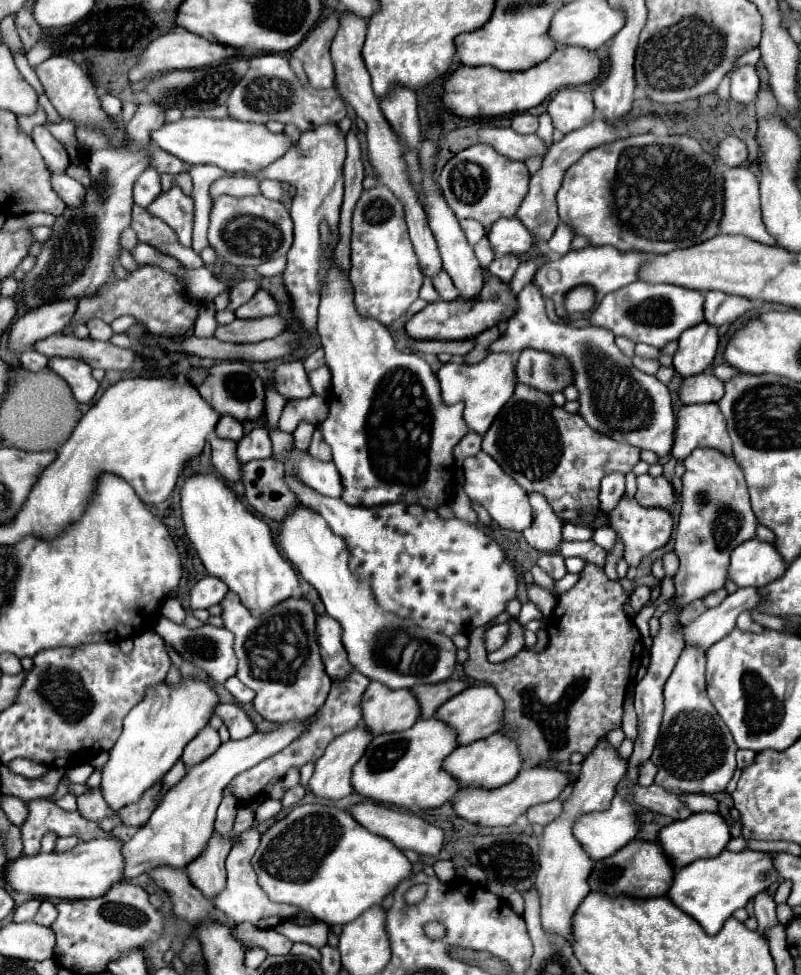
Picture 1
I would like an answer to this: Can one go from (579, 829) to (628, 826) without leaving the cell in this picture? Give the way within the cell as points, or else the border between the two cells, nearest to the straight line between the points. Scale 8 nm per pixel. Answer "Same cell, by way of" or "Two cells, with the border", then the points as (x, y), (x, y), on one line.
Same cell, by way of (604, 826)

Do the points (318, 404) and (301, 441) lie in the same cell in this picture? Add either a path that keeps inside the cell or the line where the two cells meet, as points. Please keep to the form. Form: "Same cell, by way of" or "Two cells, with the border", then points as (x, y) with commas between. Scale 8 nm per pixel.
Two cells, with the border (291, 433), (294, 433), (294, 430), (296, 430), (296, 428), (300, 425), (301, 421), (311, 422), (312, 424), (314, 424), (315, 427)

